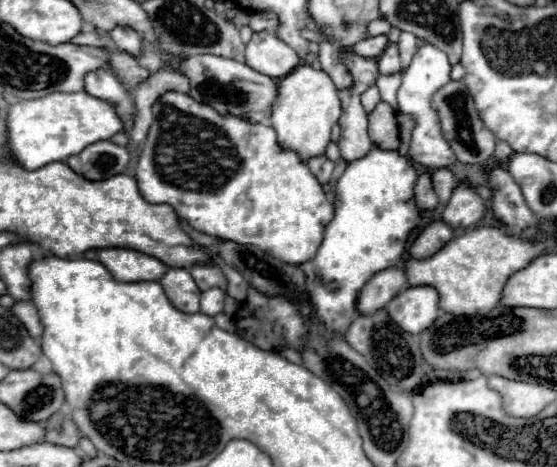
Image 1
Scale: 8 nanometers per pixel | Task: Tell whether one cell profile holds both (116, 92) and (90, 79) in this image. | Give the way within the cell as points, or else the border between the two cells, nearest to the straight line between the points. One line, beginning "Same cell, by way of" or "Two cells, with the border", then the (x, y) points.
Same cell, by way of (92, 82)

